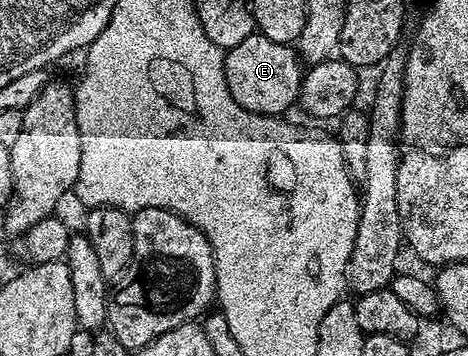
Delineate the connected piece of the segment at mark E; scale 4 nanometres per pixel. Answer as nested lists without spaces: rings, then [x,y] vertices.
[[[256,30],[249,38],[245,38],[245,42],[226,49],[223,69],[229,94],[237,106],[258,116],[277,117],[282,117],[287,114],[283,112],[296,107],[305,68],[292,45],[273,42]]]

